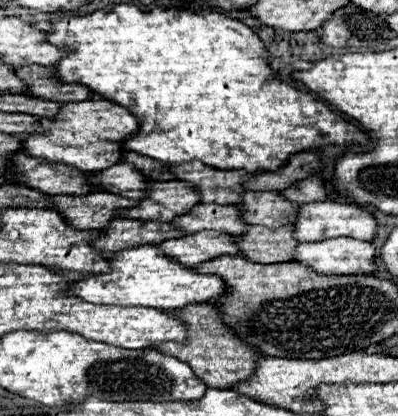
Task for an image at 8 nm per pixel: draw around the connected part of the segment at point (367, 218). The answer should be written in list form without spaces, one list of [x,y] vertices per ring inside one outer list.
[[[318,201],[318,203],[308,203],[300,207],[294,227],[296,227],[296,239],[300,241],[322,241],[322,239],[332,239],[332,237],[352,237],[352,239],[372,241],[376,237],[378,223],[370,211],[366,211],[364,207],[356,203]]]

